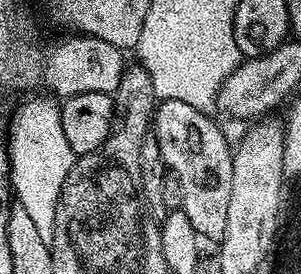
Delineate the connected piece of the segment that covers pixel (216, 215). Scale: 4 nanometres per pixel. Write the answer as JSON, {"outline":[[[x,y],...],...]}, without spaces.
{"outline":[[[163,100],[154,112],[150,124],[158,149],[162,153],[165,168],[176,177],[182,187],[182,210],[190,219],[196,234],[201,240],[219,241],[226,233],[226,216],[230,205],[230,185],[234,181],[234,165],[232,164],[233,144],[228,144],[226,136],[220,132],[216,123],[208,120],[209,116],[194,105],[186,105],[183,101]]]}

